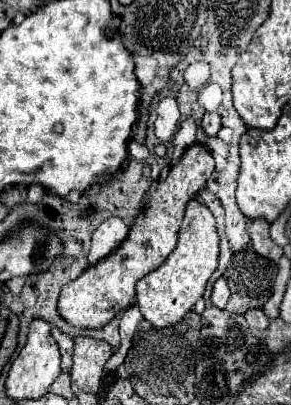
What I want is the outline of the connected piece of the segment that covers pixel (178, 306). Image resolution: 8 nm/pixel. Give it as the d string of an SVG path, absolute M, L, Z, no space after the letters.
M191 199L187 203L187 211L183 217L183 225L179 229L179 239L175 249L171 251L171 255L161 263L161 267L157 267L155 271L151 271L149 275L145 275L139 283L137 283L137 305L143 313L143 317L155 325L155 327L169 327L179 323L187 311L193 309L195 301L199 297L203 297L205 293L205 285L209 281L209 277L213 275L213 271L217 269L217 255L219 255L219 235L215 231L215 219L211 215L211 211L197 199Z

